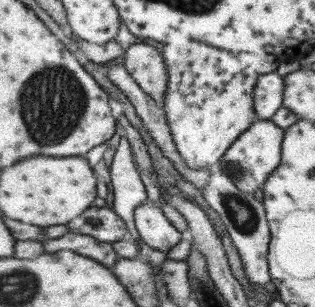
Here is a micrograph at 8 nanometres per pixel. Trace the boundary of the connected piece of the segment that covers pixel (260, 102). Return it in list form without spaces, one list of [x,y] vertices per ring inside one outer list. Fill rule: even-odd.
[[[277,72],[261,74],[254,91],[255,114],[258,120],[272,120],[283,107],[284,81]]]

